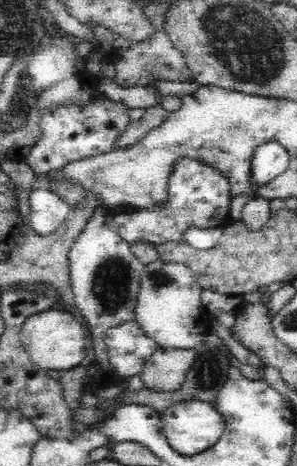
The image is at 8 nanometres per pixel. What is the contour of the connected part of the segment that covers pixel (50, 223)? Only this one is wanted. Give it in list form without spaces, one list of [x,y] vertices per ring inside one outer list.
[[[34,188],[29,193],[30,225],[41,236],[54,233],[66,221],[70,206],[45,188]]]

